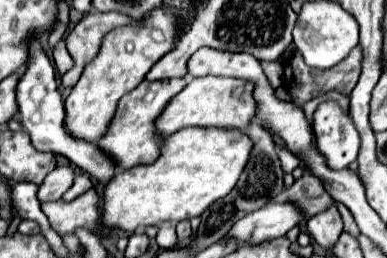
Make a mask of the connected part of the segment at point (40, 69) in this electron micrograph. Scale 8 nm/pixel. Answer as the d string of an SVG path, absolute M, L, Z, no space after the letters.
M31 37L31 41L29 41L29 61L25 63L25 71L17 83L17 107L19 107L19 123L29 133L31 145L35 149L51 151L51 153L67 157L71 163L75 163L79 169L83 169L97 181L109 181L109 177L113 177L113 173L115 173L113 165L109 165L109 161L105 161L105 157L101 157L95 143L77 141L67 135L67 131L63 127L65 107L63 107L63 99L61 99L61 93L57 87L55 69L51 65L49 57L45 55L37 37Z

